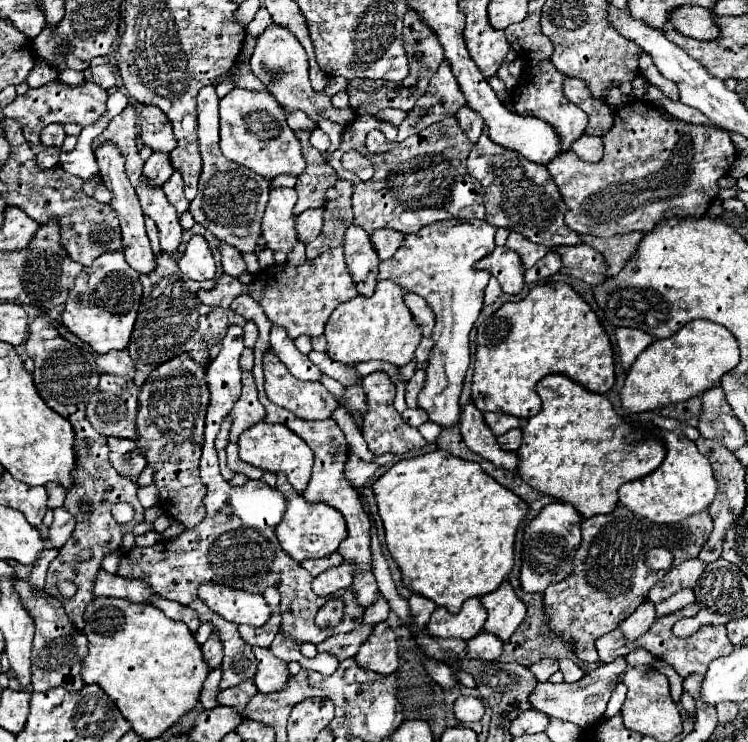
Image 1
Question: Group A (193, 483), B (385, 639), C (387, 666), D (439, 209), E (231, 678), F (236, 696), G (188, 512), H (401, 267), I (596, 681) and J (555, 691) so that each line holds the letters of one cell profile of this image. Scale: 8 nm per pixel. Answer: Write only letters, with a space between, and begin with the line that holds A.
A G
B C
D
E
F
H
I J

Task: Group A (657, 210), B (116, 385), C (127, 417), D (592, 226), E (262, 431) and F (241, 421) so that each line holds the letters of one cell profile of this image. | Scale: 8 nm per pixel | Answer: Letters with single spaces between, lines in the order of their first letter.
A D
B C
E
F

